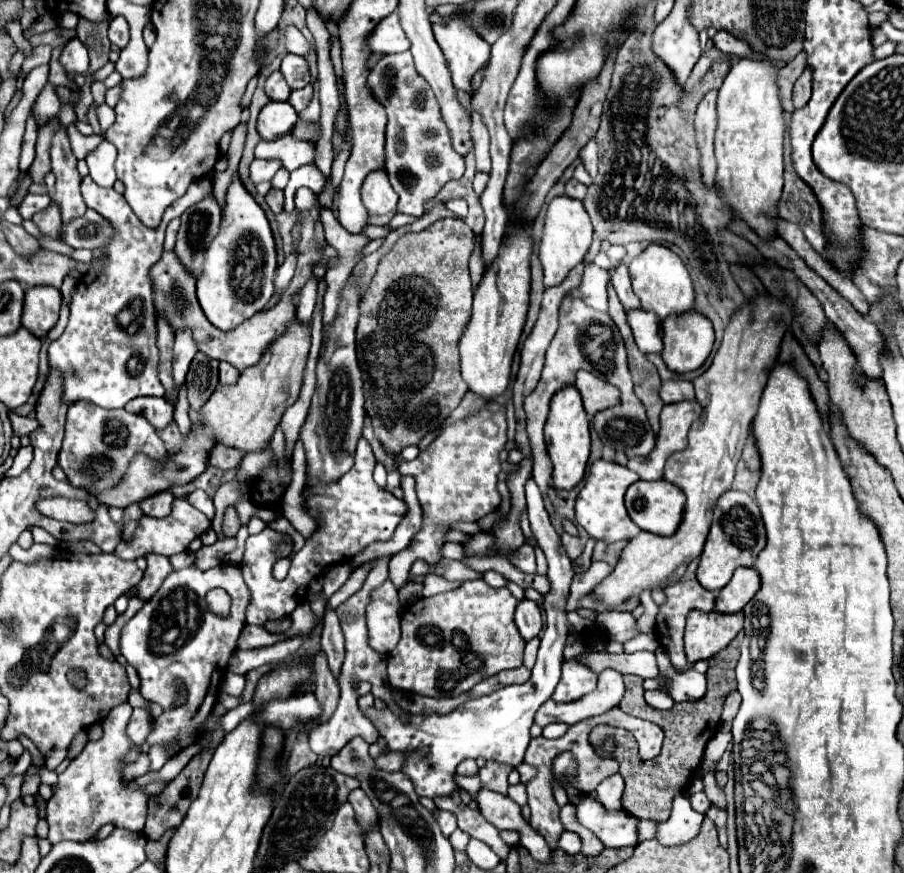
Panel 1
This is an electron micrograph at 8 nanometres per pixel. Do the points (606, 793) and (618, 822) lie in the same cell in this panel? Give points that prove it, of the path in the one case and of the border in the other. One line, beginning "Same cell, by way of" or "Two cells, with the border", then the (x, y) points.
Two cells, with the border (596, 791), (596, 802), (599, 802), (605, 809), (607, 809), (607, 811), (624, 812)

